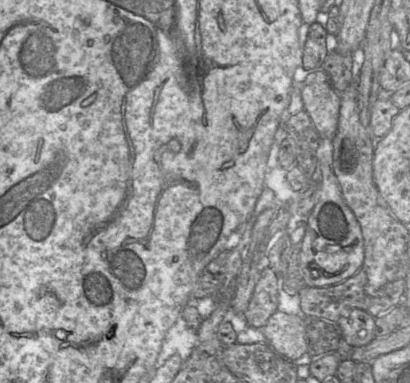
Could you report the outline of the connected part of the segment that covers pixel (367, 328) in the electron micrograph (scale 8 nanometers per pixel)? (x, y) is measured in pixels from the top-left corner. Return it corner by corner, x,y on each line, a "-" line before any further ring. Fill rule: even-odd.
351,309
336,323
341,337
351,347
369,344
375,338
375,317
361,309

